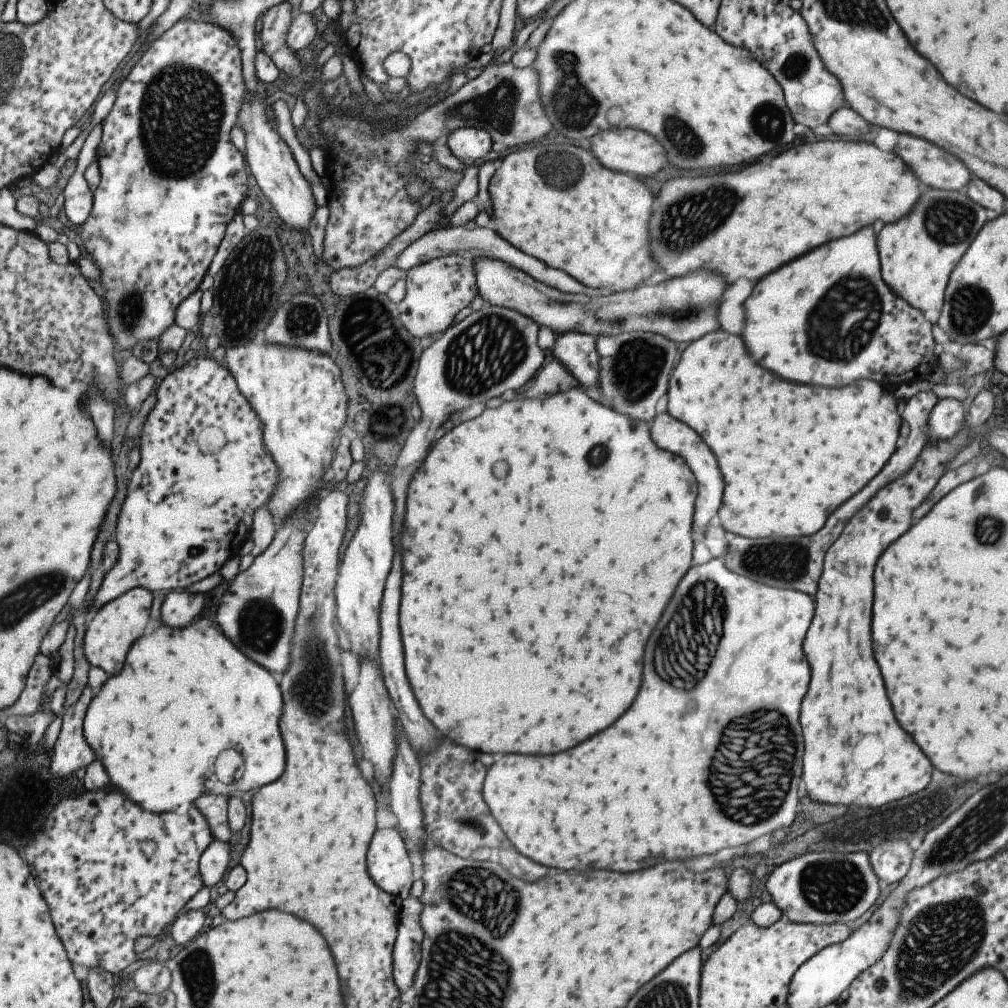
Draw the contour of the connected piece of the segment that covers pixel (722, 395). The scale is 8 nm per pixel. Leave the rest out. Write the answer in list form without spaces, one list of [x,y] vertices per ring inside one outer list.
[[[713,330],[711,334],[705,334],[701,340],[695,340],[691,344],[686,344],[680,348],[676,364],[672,368],[671,376],[667,382],[667,405],[666,412],[671,418],[687,424],[693,432],[701,436],[701,440],[711,448],[713,456],[717,456],[719,470],[723,472],[725,480],[725,490],[721,496],[721,506],[717,510],[715,520],[721,525],[726,533],[731,533],[741,538],[758,539],[783,538],[795,536],[809,536],[823,528],[827,516],[847,498],[857,494],[871,478],[873,478],[883,466],[900,443],[898,436],[900,423],[900,407],[893,397],[891,390],[879,386],[877,382],[871,380],[857,380],[849,386],[843,388],[819,388],[819,386],[801,386],[801,384],[791,384],[785,380],[779,380],[777,376],[771,376],[771,372],[759,368],[757,364],[751,364],[739,336],[729,336],[723,330]]]

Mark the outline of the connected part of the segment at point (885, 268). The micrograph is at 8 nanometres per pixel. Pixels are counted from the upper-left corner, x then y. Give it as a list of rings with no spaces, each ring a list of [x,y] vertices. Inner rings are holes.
[[[927,186],[921,194],[923,196],[919,204],[915,204],[911,216],[881,228],[877,234],[877,252],[883,282],[895,296],[923,313],[925,310],[941,310],[951,270],[986,222],[986,209],[959,192]]]

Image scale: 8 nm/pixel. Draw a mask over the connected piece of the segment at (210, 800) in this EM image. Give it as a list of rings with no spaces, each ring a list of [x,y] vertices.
[[[201,795],[194,801],[195,808],[205,819],[212,838],[228,842],[231,832],[227,826],[227,797],[221,795]]]

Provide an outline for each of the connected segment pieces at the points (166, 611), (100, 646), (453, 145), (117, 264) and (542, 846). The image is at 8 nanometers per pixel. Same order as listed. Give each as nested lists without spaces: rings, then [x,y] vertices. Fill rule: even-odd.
[[[171,590],[162,600],[158,620],[167,628],[183,628],[201,612],[203,601],[203,593]]]
[[[131,588],[131,590],[123,592],[121,596],[109,600],[99,610],[94,610],[89,615],[86,621],[82,647],[84,657],[90,666],[101,668],[107,678],[115,676],[115,672],[121,670],[130,646],[143,634],[143,629],[150,617],[149,607],[151,606],[151,600],[149,590]]]
[[[458,128],[444,138],[447,150],[461,161],[471,162],[483,158],[491,148],[489,132],[479,128]]]
[[[178,20],[171,28],[165,30],[145,50],[138,62],[121,81],[113,100],[113,106],[101,122],[101,134],[97,144],[96,161],[100,174],[99,182],[92,190],[92,207],[87,220],[81,224],[79,238],[88,256],[99,268],[99,284],[103,288],[103,300],[107,304],[105,312],[105,328],[115,344],[121,350],[131,350],[137,342],[158,340],[159,336],[173,324],[173,314],[177,304],[189,294],[197,290],[199,282],[207,273],[207,268],[213,258],[224,230],[233,216],[238,212],[240,202],[247,192],[247,172],[241,152],[233,146],[230,132],[235,126],[235,118],[241,106],[241,98],[245,94],[243,77],[241,76],[241,61],[239,49],[232,35],[215,24]]]
[[[721,558],[711,559],[703,566],[691,566],[685,572],[685,576],[679,580],[667,604],[667,612],[661,614],[657,626],[647,638],[645,652],[643,652],[643,676],[641,676],[639,694],[635,696],[627,712],[619,716],[619,720],[615,720],[609,728],[587,738],[585,742],[577,744],[571,750],[553,756],[505,754],[499,760],[495,760],[493,766],[487,770],[487,776],[484,776],[482,782],[482,797],[491,816],[495,818],[495,822],[499,824],[499,828],[503,830],[503,834],[510,842],[510,846],[519,854],[543,866],[577,870],[577,872],[585,868],[605,868],[605,870],[609,868],[617,872],[631,872],[631,870],[639,870],[641,866],[653,866],[657,862],[695,858],[699,854],[715,854],[721,848],[747,844],[765,832],[791,824],[797,814],[795,792],[801,780],[801,752],[803,752],[797,714],[799,714],[799,702],[807,692],[807,682],[809,682],[809,664],[803,656],[801,646],[811,616],[813,616],[813,600],[807,594],[755,584],[753,580],[745,576],[737,576],[731,570],[727,570]]]

